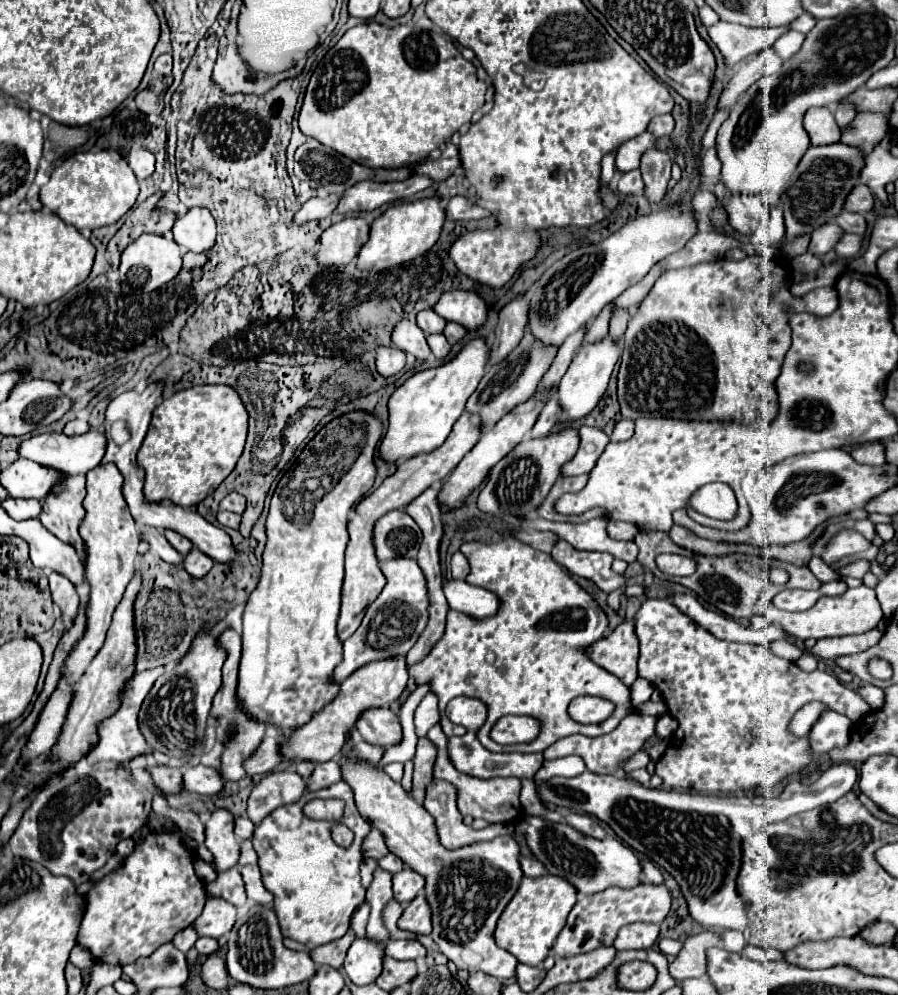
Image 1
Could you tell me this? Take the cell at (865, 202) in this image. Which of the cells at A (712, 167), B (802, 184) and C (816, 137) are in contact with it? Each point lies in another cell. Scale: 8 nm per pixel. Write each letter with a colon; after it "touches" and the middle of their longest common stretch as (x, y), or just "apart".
A: apart
B: touches (846, 196)
C: apart

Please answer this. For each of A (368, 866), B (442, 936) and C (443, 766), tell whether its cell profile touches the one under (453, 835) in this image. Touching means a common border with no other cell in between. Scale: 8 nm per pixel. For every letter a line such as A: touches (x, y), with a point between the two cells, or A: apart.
A: apart
B: touches (459, 846)
C: touches (455, 794)

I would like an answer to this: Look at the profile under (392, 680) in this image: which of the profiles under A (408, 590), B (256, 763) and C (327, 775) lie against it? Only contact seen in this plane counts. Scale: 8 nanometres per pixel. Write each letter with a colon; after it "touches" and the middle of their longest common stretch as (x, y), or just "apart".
A: touches (372, 661)
B: touches (280, 753)
C: touches (327, 760)

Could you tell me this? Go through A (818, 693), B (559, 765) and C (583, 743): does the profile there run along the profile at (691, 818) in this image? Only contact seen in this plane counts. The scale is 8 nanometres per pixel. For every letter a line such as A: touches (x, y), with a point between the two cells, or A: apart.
A: touches (669, 789)
B: touches (562, 776)
C: touches (604, 773)

